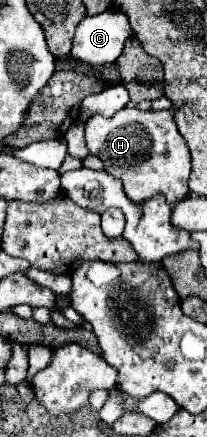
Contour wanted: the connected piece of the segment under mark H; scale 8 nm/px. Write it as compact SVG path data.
M123 108L109 120L91 116L85 124L85 146L89 154L103 160L107 174L123 182L125 194L133 204L141 206L157 194L163 194L171 206L189 198L187 180L191 172L191 154L185 138L175 126L173 112Z

